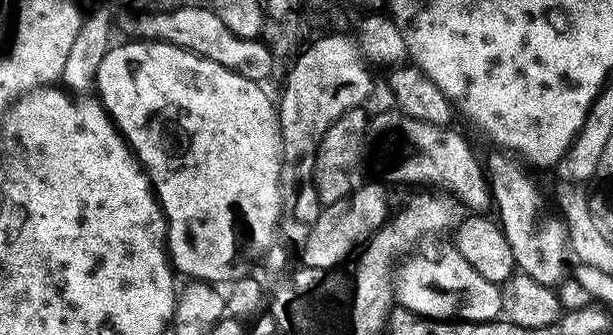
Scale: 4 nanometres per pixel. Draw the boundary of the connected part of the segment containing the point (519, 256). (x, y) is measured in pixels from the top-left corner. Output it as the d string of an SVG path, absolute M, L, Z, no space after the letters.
M502 149L494 151L486 157L486 171L496 211L498 207L498 223L512 246L515 264L533 280L556 287L570 269L570 236L565 220L548 205L529 168L517 156Z

